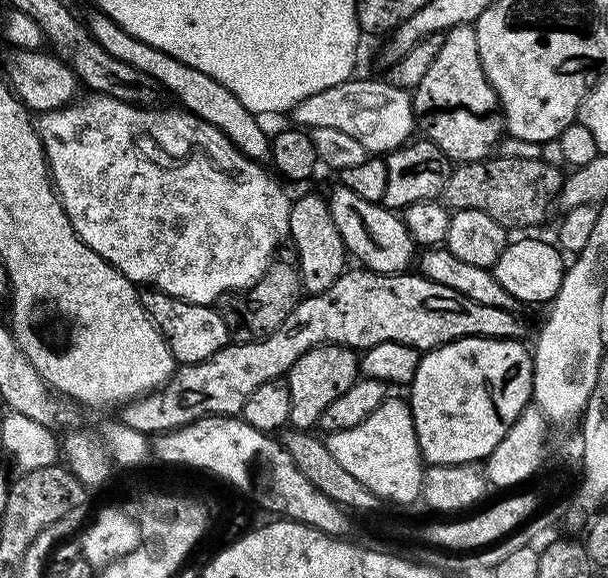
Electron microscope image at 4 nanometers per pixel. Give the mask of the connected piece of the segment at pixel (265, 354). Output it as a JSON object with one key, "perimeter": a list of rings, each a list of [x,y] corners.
{"perimeter":[[[364,268],[346,269],[345,273],[339,276],[339,280],[335,280],[335,284],[331,284],[331,288],[327,288],[318,294],[310,294],[302,297],[301,303],[297,305],[291,312],[291,316],[287,316],[287,320],[283,320],[283,324],[279,324],[279,328],[275,332],[271,332],[266,338],[260,338],[257,342],[238,342],[225,346],[219,352],[215,352],[215,356],[207,356],[207,360],[203,360],[199,364],[191,364],[190,366],[178,365],[174,369],[173,375],[169,377],[169,381],[159,390],[153,390],[150,394],[144,394],[142,398],[136,398],[130,402],[126,402],[119,410],[119,421],[127,424],[127,428],[135,428],[135,432],[146,436],[156,436],[159,434],[167,434],[171,430],[178,430],[192,422],[198,422],[200,418],[227,418],[230,416],[240,415],[243,404],[247,404],[247,396],[251,396],[251,392],[255,392],[255,388],[259,388],[259,384],[267,384],[267,380],[275,380],[276,378],[285,378],[289,373],[291,364],[295,364],[295,360],[299,360],[299,356],[303,356],[303,352],[307,352],[316,346],[350,346],[352,350],[363,352],[367,348],[371,348],[375,344],[383,344],[384,342],[398,342],[399,344],[407,344],[413,346],[416,350],[422,352],[434,350],[436,346],[442,346],[448,342],[454,342],[460,338],[516,338],[522,337],[525,326],[516,317],[518,316],[512,310],[504,310],[503,308],[490,308],[487,304],[479,304],[479,300],[471,300],[471,296],[463,296],[463,292],[455,292],[455,288],[447,288],[447,284],[435,284],[435,280],[425,278],[419,272],[404,272],[399,274],[376,274]]]}

